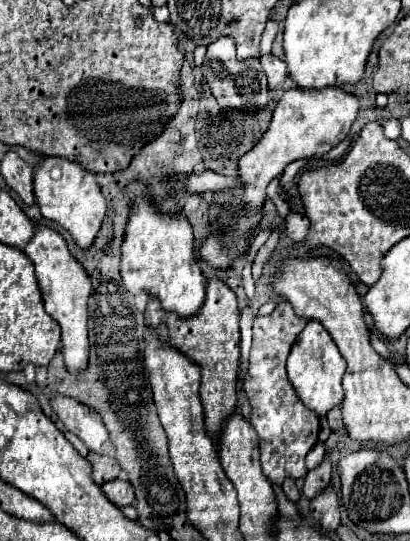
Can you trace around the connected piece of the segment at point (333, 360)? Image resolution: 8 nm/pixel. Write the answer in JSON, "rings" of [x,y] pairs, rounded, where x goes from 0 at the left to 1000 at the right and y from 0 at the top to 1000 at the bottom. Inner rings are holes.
{"rings":[[[751,593],[741,612],[727,619],[722,634],[712,638],[712,649],[702,656],[702,701],[717,712],[727,734],[771,760],[776,771],[790,771],[815,749],[824,749],[839,734],[834,723],[834,693],[844,686],[839,660],[815,634],[815,627],[800,619],[800,612],[776,593]]]}

